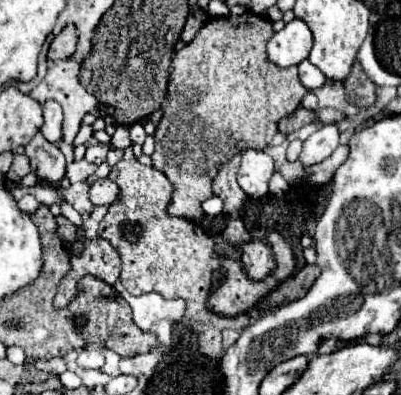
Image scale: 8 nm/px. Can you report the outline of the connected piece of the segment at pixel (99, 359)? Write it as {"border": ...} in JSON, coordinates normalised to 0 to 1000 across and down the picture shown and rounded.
{"border":[[[207,884],[192,904],[192,924],[202,934],[252,934],[262,919],[262,904],[247,884]]]}

